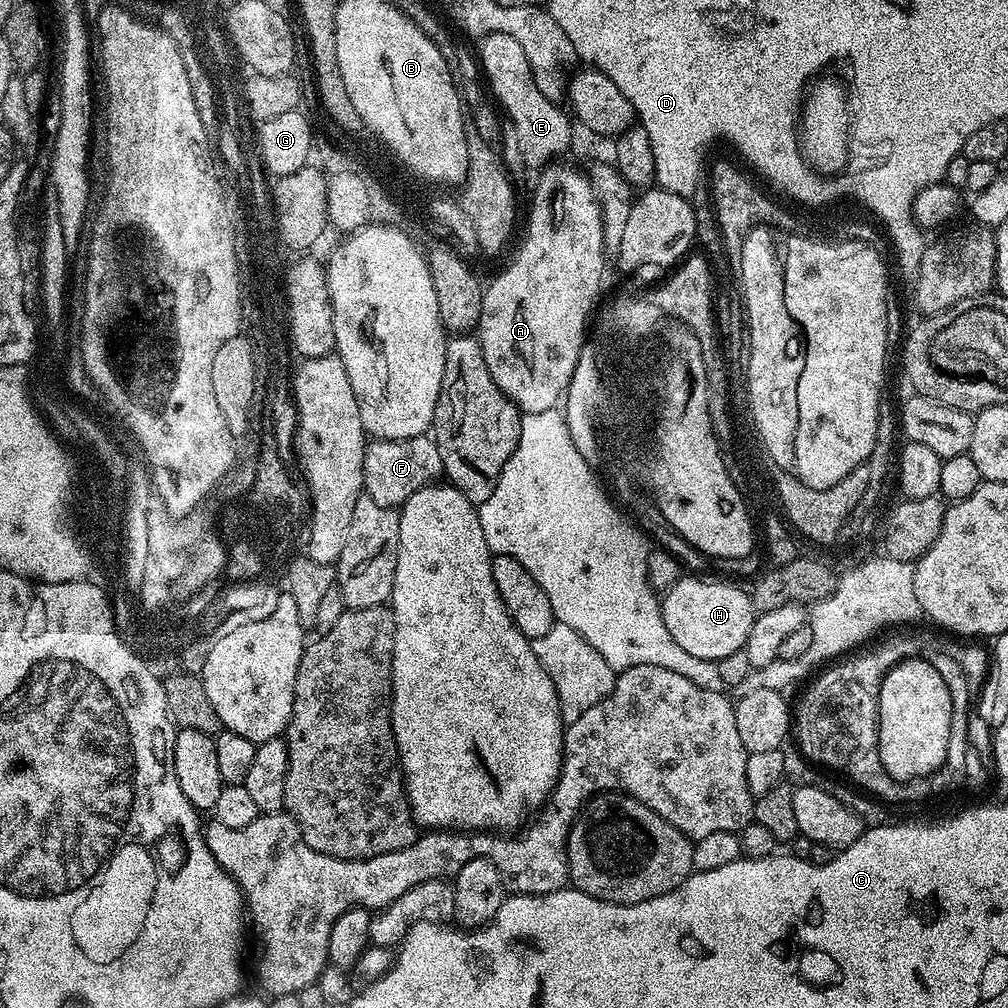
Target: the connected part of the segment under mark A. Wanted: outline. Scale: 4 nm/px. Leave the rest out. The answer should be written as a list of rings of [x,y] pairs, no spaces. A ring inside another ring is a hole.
[[[553,162],[539,173],[536,180],[536,193],[532,196],[532,213],[528,216],[528,233],[524,236],[524,241],[520,244],[520,249],[516,252],[516,257],[508,264],[505,272],[500,272],[492,280],[492,285],[483,289],[481,298],[481,316],[478,325],[478,339],[480,341],[480,353],[484,355],[486,366],[494,378],[494,382],[506,393],[521,413],[541,412],[557,407],[565,399],[565,393],[568,390],[568,384],[571,376],[574,374],[575,366],[582,359],[580,351],[584,348],[584,331],[589,331],[590,318],[594,309],[597,307],[596,299],[600,296],[600,283],[604,280],[604,252],[606,245],[604,243],[604,215],[600,213],[600,201],[597,197],[595,188],[592,187],[592,181],[587,175],[584,176],[576,168],[571,168],[565,162]]]

